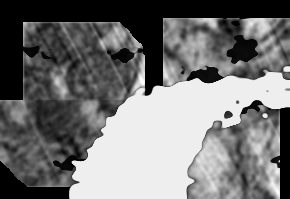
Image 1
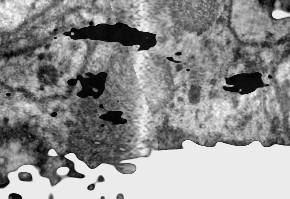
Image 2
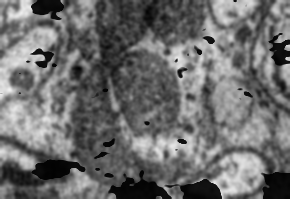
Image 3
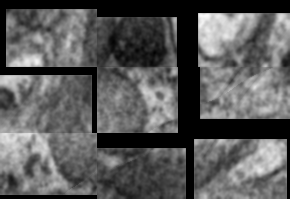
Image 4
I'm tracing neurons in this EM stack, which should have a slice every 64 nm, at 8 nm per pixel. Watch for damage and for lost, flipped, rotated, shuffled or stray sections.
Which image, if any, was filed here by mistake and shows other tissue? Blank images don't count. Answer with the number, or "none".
none

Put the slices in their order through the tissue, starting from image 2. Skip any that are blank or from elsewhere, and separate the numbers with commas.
2, 4, 3, 1

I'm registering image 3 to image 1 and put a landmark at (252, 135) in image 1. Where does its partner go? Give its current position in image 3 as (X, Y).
(255, 58)

